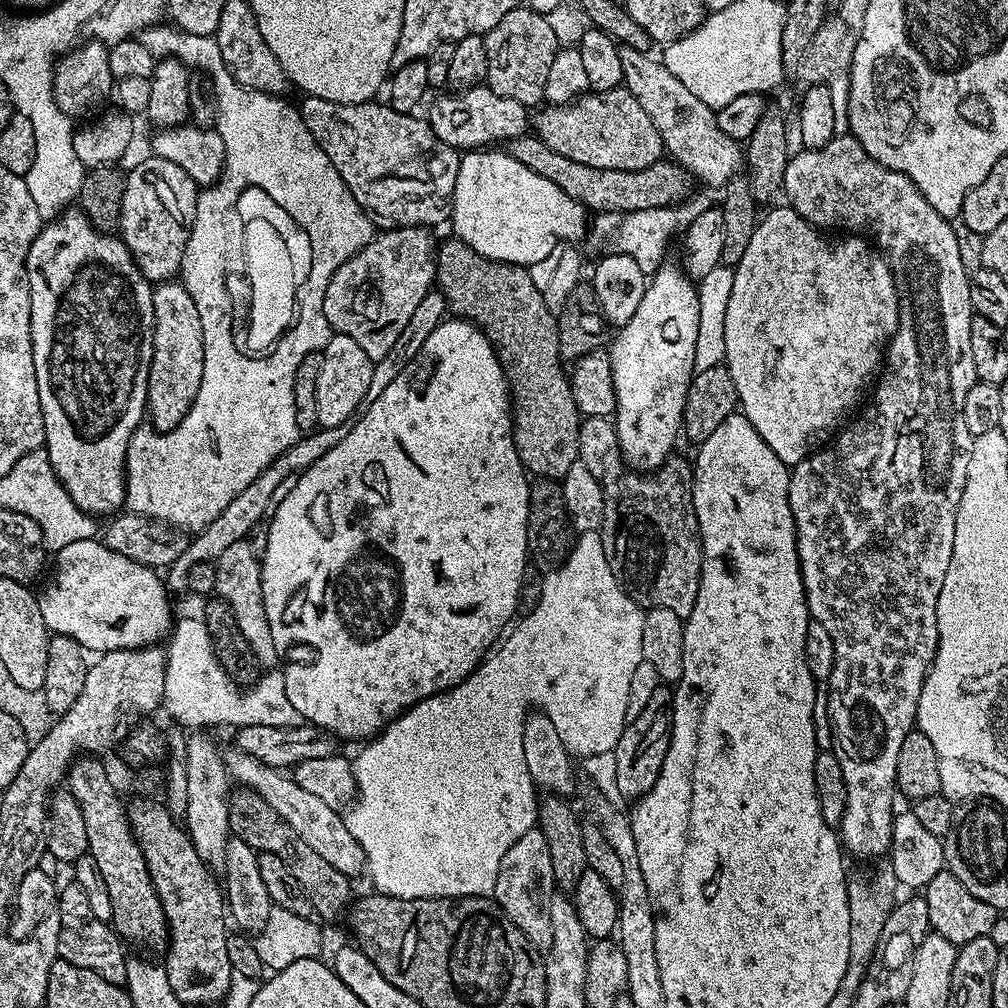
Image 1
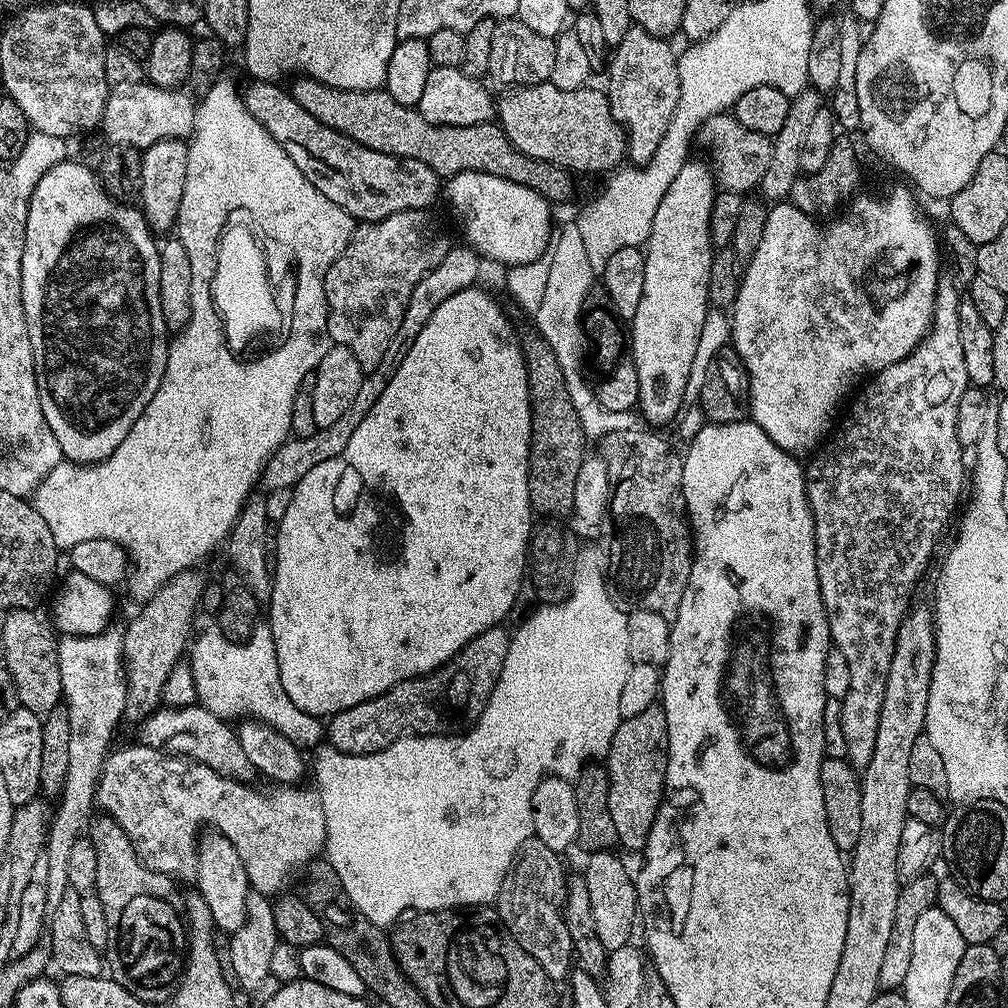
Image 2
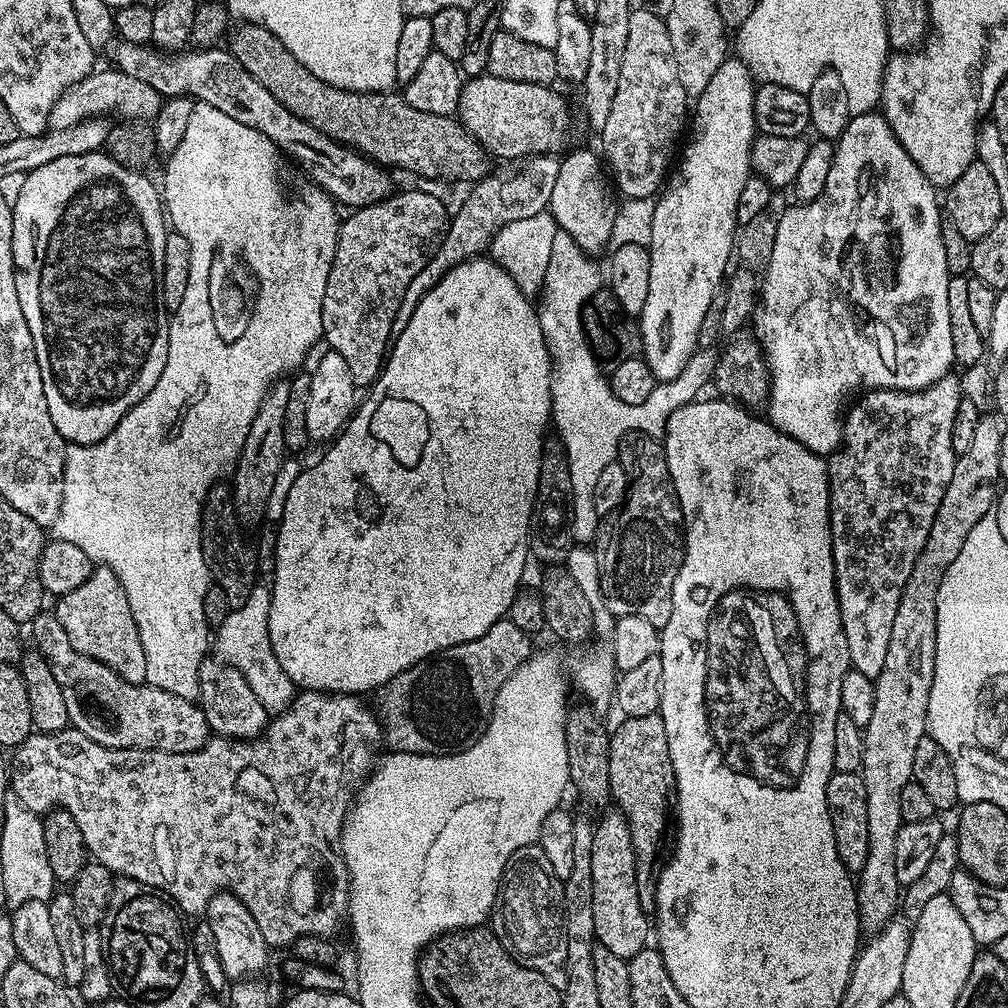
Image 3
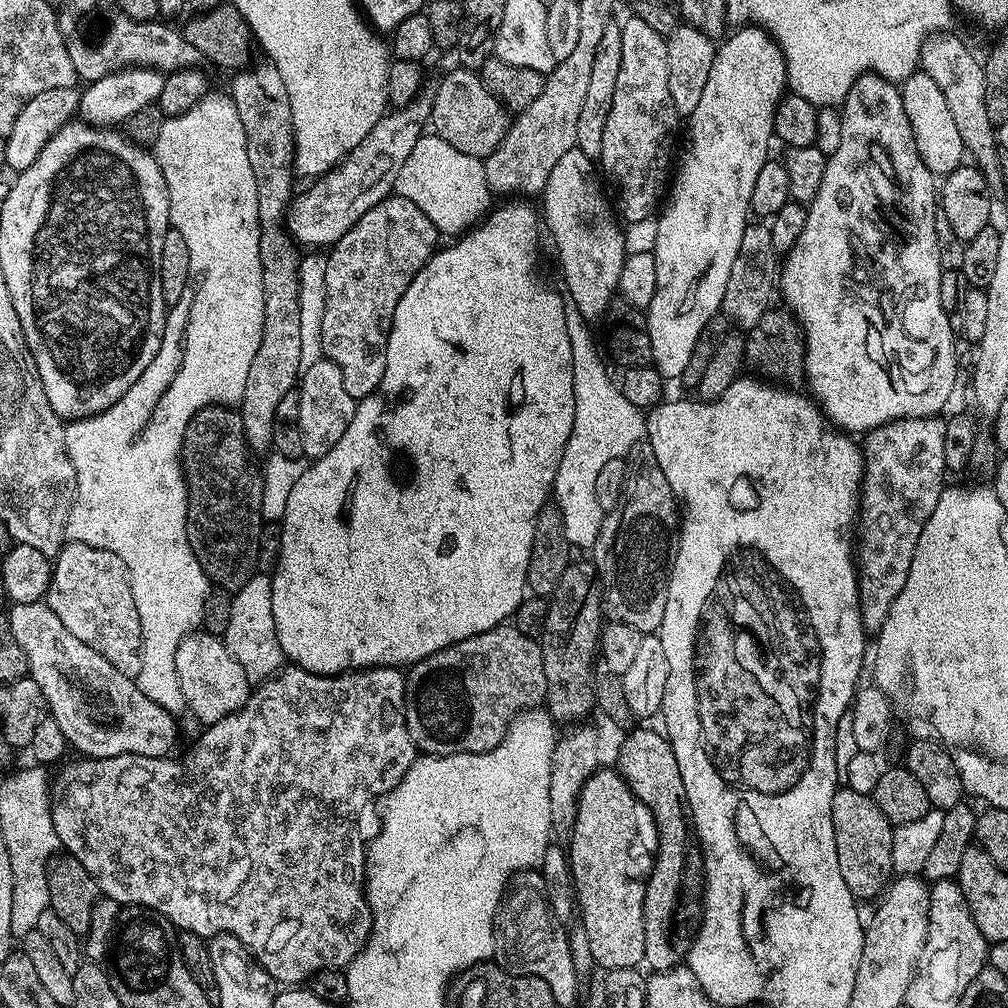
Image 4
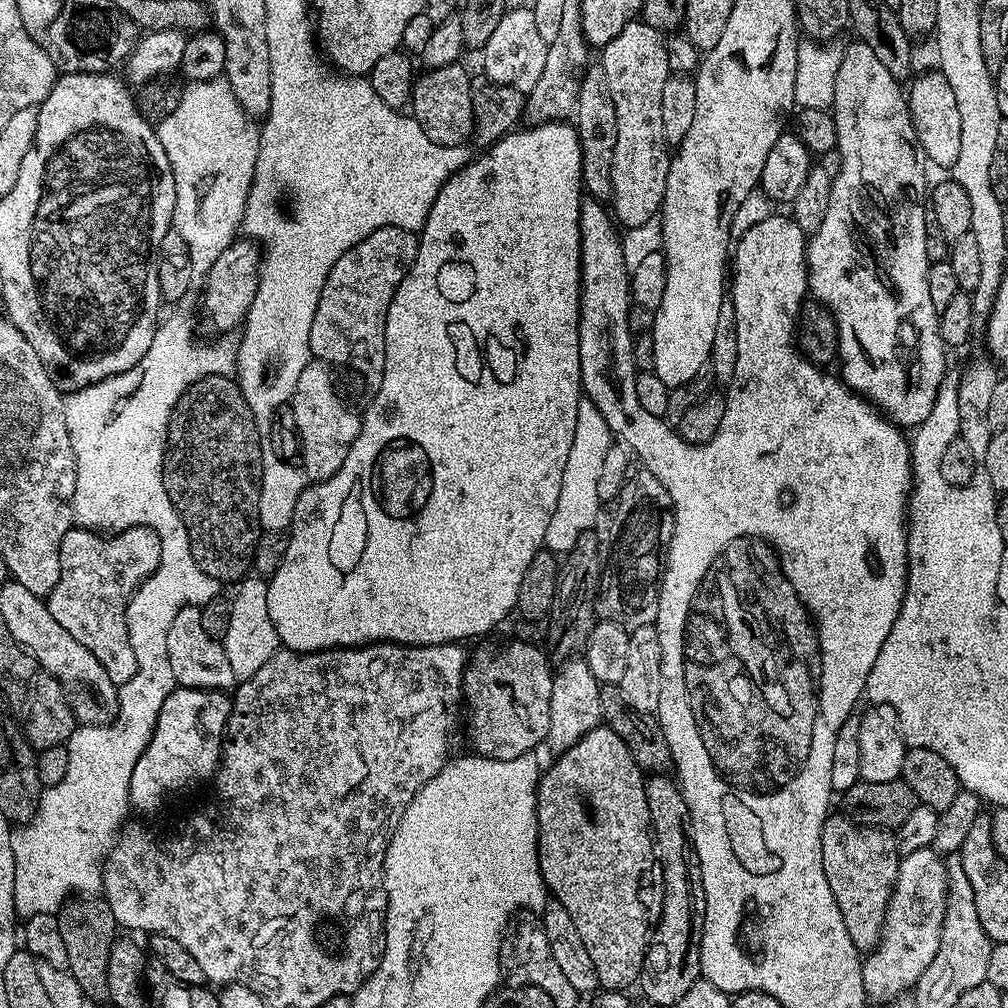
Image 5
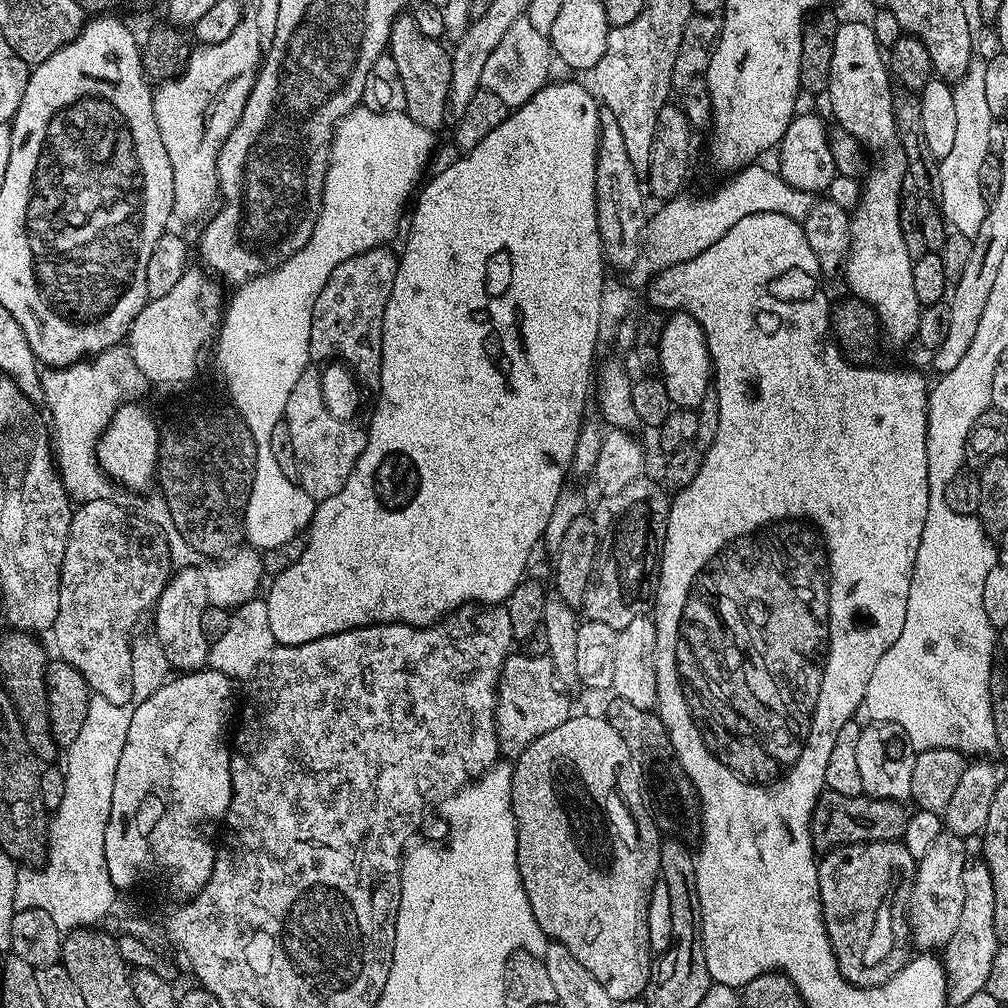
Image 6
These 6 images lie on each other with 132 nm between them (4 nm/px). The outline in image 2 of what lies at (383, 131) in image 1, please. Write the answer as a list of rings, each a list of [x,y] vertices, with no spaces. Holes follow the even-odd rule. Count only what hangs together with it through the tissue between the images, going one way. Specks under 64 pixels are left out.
[[[253,79],[251,83],[252,85],[246,90],[243,89],[242,92],[242,99],[248,108],[248,113],[280,143],[282,150],[286,150],[286,154],[290,154],[294,166],[298,166],[298,170],[302,170],[302,174],[306,174],[306,178],[310,178],[310,182],[315,188],[322,190],[322,194],[326,194],[326,198],[330,198],[330,202],[342,206],[342,210],[349,212],[357,221],[381,220],[390,214],[398,214],[402,210],[431,209],[436,195],[439,192],[441,195],[441,177],[437,176],[434,170],[430,170],[430,166],[426,166],[426,162],[402,160],[399,156],[370,150],[366,146],[354,142],[346,134],[318,122],[318,118],[314,118],[314,114],[310,114],[302,106],[298,106],[298,102],[294,102],[287,87],[279,88],[276,85],[279,83],[268,80]]]

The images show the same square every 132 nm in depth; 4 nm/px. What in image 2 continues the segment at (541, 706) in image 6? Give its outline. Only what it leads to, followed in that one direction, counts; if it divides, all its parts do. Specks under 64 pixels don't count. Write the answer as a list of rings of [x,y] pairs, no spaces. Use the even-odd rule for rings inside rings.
[[[497,626],[475,636],[460,653],[447,660],[440,668],[435,668],[427,676],[415,676],[409,680],[390,686],[382,694],[370,698],[366,702],[358,702],[358,706],[350,706],[341,712],[332,713],[326,724],[327,743],[334,745],[339,752],[351,756],[365,756],[382,751],[402,736],[447,736],[460,734],[472,727],[482,714],[494,686],[504,669],[510,632],[504,626]]]

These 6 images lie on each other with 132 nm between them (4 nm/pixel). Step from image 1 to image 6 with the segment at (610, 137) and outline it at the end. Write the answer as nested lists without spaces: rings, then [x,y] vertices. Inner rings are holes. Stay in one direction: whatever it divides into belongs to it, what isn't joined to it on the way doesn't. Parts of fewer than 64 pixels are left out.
[[[401,14],[396,17],[392,33],[388,39],[387,51],[394,58],[395,65],[398,66],[398,74],[402,74],[402,87],[406,90],[406,106],[404,111],[414,122],[423,128],[439,129],[438,126],[443,122],[444,116],[449,115],[448,95],[450,94],[450,70],[452,69],[452,57],[447,47],[443,48],[443,43],[434,38],[426,38],[422,30],[414,22],[410,14]]]

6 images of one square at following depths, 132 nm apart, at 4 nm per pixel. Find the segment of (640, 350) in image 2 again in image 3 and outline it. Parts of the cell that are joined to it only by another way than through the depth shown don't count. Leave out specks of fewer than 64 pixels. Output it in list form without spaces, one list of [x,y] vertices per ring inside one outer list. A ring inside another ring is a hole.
[[[729,58],[714,70],[714,78],[710,78],[706,90],[695,97],[690,131],[683,145],[684,153],[682,148],[678,156],[680,169],[677,172],[675,169],[667,177],[656,200],[652,237],[646,242],[650,254],[650,294],[646,294],[646,306],[642,306],[638,323],[644,343],[642,359],[648,363],[657,381],[678,378],[686,362],[690,362],[697,349],[702,316],[710,308],[712,300],[717,299],[718,289],[729,271],[728,259],[731,261],[734,256],[738,227],[738,198],[742,195],[742,186],[746,186],[748,177],[753,175],[752,144],[758,135],[754,118],[756,89],[752,73],[739,58]]]

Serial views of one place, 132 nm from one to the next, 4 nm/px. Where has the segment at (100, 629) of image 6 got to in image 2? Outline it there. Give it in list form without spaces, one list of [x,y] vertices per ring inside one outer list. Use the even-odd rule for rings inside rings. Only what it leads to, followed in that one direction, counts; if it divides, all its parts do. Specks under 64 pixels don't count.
[[[109,626],[104,631],[94,634],[93,636],[66,636],[61,635],[57,646],[57,665],[60,668],[61,674],[61,690],[63,692],[63,701],[66,703],[66,711],[70,718],[70,766],[66,774],[66,782],[64,783],[64,791],[59,793],[58,800],[60,805],[56,808],[56,813],[53,811],[50,816],[50,823],[48,826],[48,839],[44,846],[43,860],[48,867],[48,879],[46,887],[48,889],[48,907],[54,909],[58,906],[58,902],[62,902],[62,894],[68,888],[68,879],[66,878],[66,866],[70,866],[70,849],[74,846],[74,842],[81,839],[85,835],[86,825],[93,819],[94,811],[92,812],[92,804],[94,808],[94,801],[96,800],[96,790],[100,782],[100,775],[104,769],[104,762],[108,758],[110,749],[113,747],[112,735],[116,732],[116,723],[119,722],[123,716],[126,716],[126,709],[128,706],[128,677],[126,675],[126,661],[124,658],[124,631],[123,627]]]

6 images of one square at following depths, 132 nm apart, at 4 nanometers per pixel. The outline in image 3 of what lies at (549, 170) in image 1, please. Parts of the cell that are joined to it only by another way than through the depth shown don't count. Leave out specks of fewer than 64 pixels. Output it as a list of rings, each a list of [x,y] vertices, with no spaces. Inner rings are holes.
[[[237,23],[226,37],[226,47],[231,56],[242,62],[245,70],[254,74],[254,78],[262,82],[262,86],[266,86],[266,90],[270,90],[270,94],[282,102],[282,106],[286,106],[286,110],[314,126],[314,130],[381,166],[393,164],[428,180],[467,182],[478,181],[490,171],[488,153],[456,116],[439,116],[414,110],[414,106],[405,102],[403,95],[396,93],[395,96],[392,90],[351,92],[330,86],[310,74],[310,70],[306,70],[306,66],[302,66],[302,62],[298,62],[290,50],[280,45],[279,38],[261,24]]]

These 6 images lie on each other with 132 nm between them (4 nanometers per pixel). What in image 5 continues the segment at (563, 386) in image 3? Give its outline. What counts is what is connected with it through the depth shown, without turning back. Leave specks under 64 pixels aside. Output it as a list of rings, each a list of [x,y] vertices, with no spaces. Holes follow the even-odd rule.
[[[587,398],[581,399],[578,408],[578,423],[575,426],[574,444],[563,470],[562,487],[559,490],[558,506],[546,528],[545,547],[554,554],[565,554],[576,544],[578,538],[595,527],[596,518],[602,507],[598,498],[599,473],[603,459],[609,452],[614,438],[601,412]]]

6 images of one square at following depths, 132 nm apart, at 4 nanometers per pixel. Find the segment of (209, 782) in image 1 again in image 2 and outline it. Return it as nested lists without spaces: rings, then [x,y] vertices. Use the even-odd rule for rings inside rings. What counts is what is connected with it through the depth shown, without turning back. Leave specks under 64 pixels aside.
[[[215,830],[207,834],[201,835],[198,840],[194,887],[206,906],[210,906],[213,925],[221,933],[231,934],[237,932],[246,918],[246,898],[250,891],[246,866],[242,858],[238,858],[238,850],[234,850],[225,836]]]

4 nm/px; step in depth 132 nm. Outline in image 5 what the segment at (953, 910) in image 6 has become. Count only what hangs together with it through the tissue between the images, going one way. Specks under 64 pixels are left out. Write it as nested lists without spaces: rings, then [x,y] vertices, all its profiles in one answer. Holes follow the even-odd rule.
[[[931,847],[901,855],[880,941],[862,960],[862,986],[869,1001],[884,1004],[902,995],[907,988],[915,989],[918,978],[934,962],[934,954],[938,954],[947,897],[948,865],[941,853]]]

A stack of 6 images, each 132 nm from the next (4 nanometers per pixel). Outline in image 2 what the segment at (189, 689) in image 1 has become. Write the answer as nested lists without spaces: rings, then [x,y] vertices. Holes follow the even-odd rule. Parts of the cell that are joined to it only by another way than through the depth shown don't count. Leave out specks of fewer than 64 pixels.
[[[257,623],[248,639],[243,642],[227,640],[216,626],[206,629],[198,636],[190,644],[190,667],[194,674],[196,699],[201,708],[225,718],[236,716],[235,718],[260,720],[278,730],[278,734],[290,738],[290,742],[294,742],[301,750],[308,750],[308,747],[311,749],[321,739],[321,721],[298,710],[298,706],[286,698],[286,690],[282,690],[276,647],[272,641],[272,630],[267,623]]]

